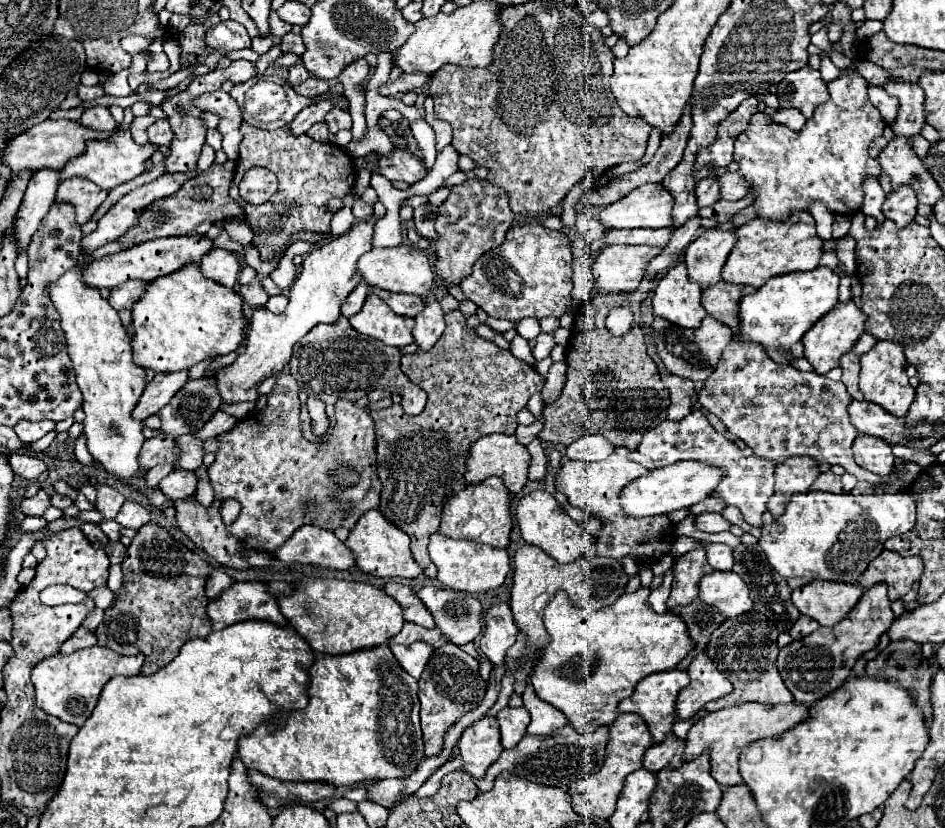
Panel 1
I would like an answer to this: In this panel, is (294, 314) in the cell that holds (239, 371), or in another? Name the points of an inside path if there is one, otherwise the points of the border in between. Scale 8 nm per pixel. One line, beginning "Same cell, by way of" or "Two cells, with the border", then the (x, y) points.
Same cell, by way of (267, 345)

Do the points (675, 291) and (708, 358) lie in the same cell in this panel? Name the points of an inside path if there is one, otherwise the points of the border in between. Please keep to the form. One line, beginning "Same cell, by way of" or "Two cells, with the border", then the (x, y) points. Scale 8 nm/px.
Two cells, with the border (655, 317), (668, 320), (668, 322), (680, 326), (680, 328), (696, 329), (701, 326), (702, 320), (708, 315)

